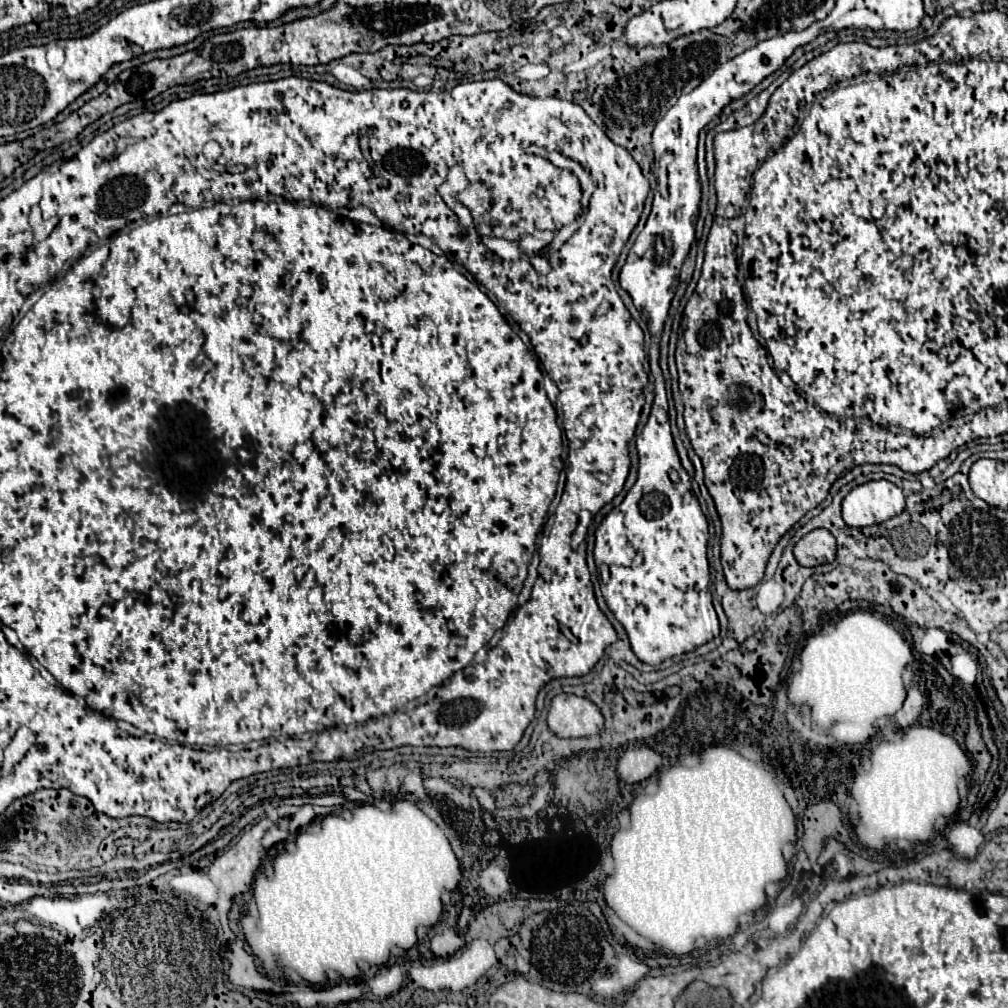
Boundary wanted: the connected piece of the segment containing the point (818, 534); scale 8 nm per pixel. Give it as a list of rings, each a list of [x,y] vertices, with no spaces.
[[[815,528],[795,544],[793,554],[801,566],[819,566],[819,564],[833,562],[835,538],[829,530]]]

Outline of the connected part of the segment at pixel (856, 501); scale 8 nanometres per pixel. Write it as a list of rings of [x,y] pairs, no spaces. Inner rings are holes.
[[[871,480],[855,486],[843,500],[843,520],[847,526],[871,526],[893,518],[905,508],[903,490],[887,480]]]

